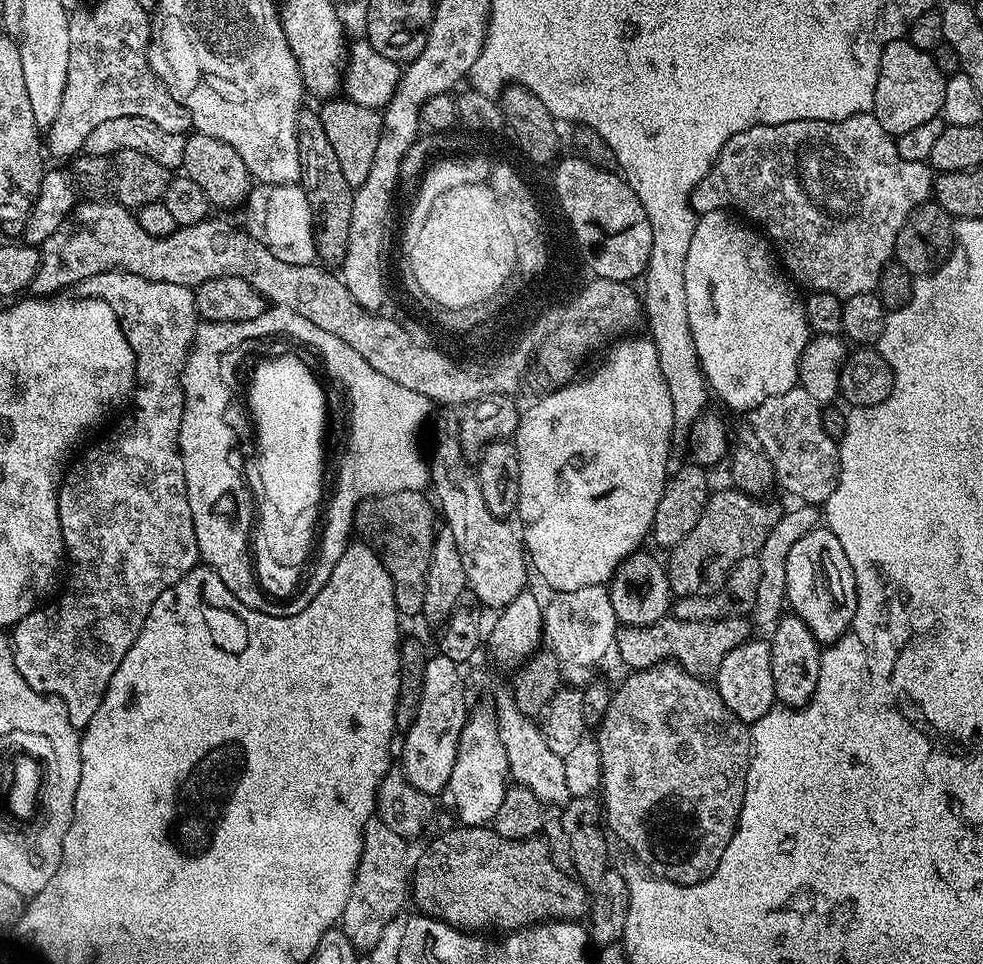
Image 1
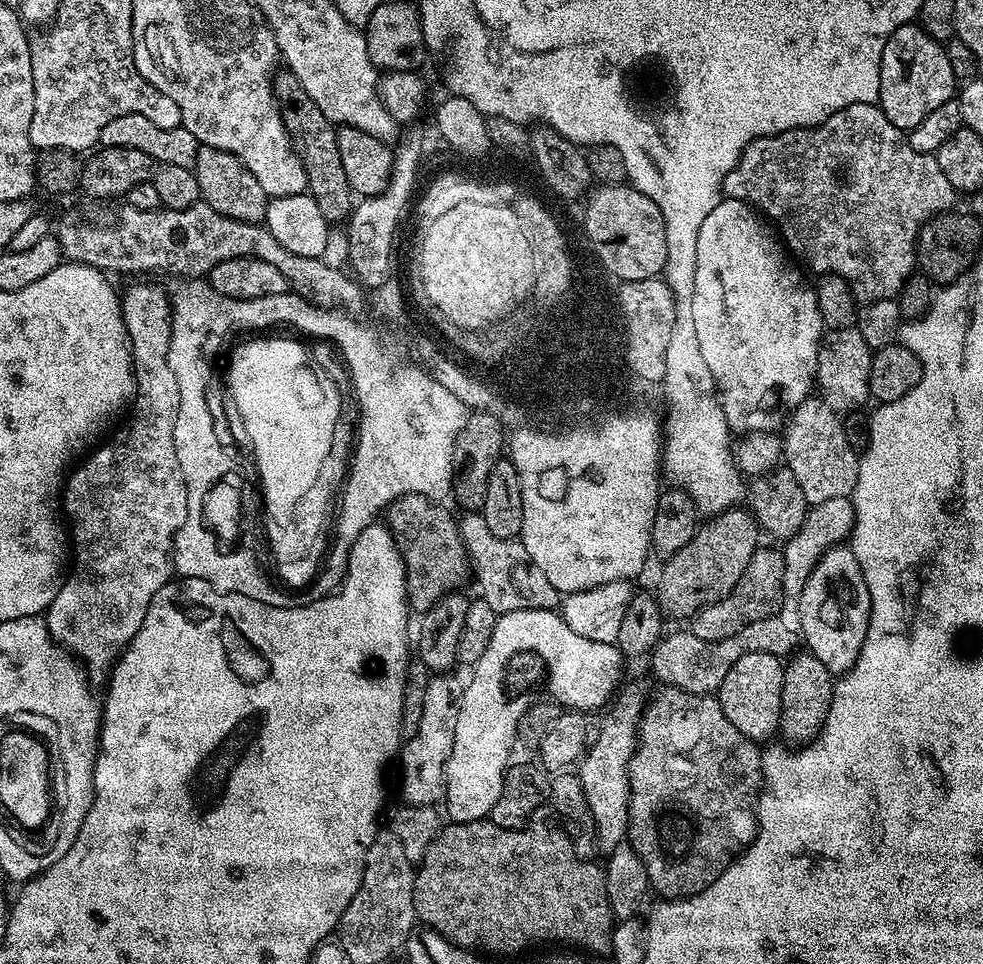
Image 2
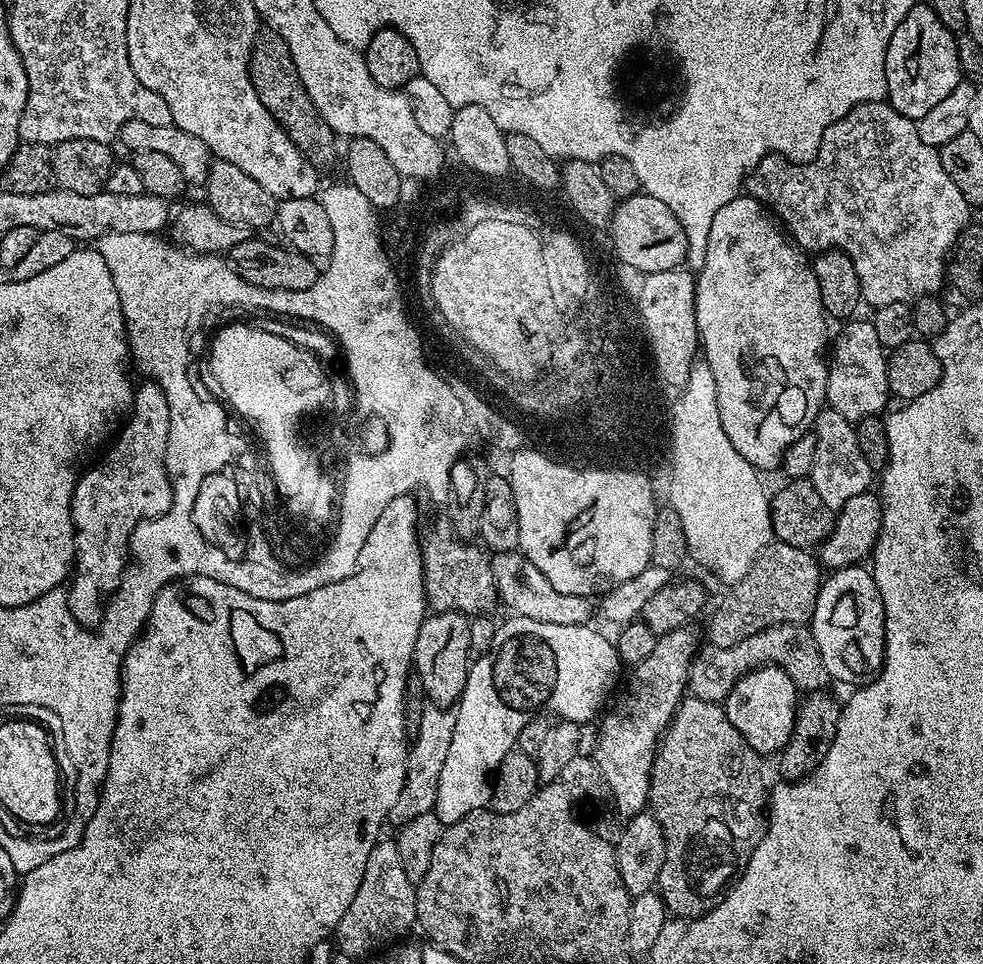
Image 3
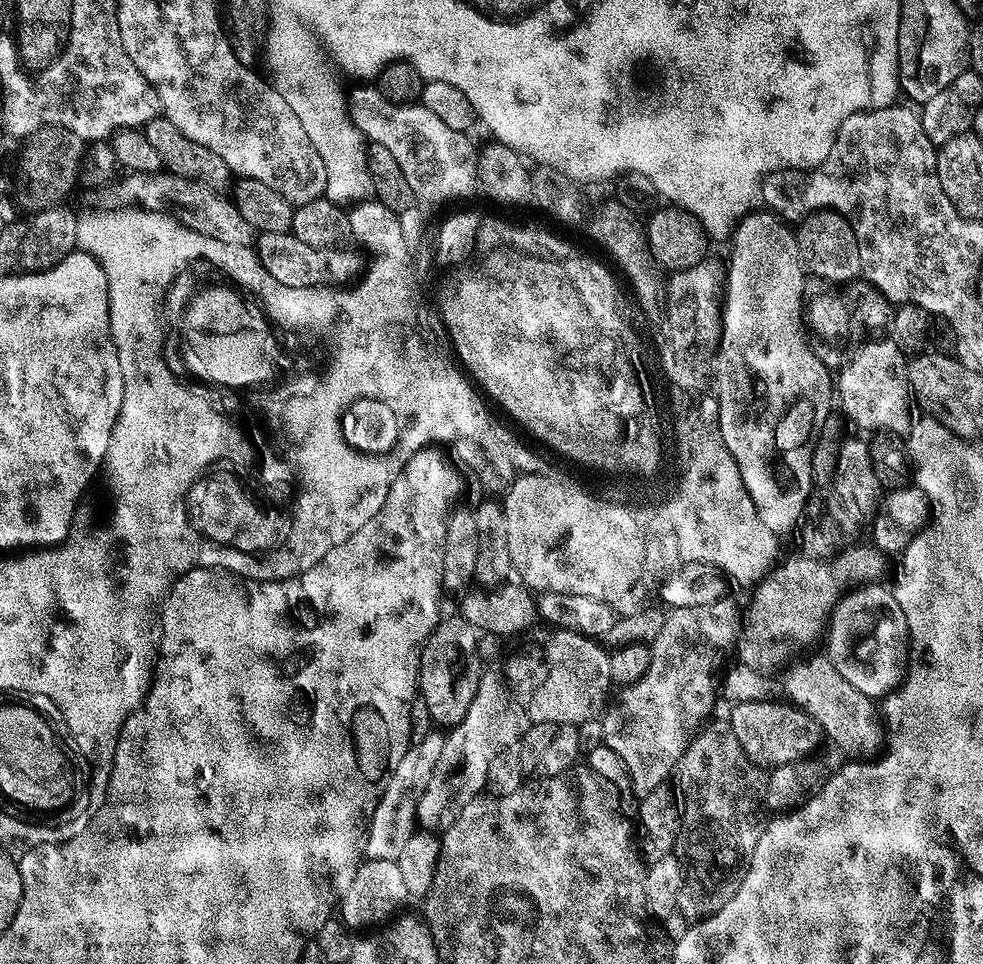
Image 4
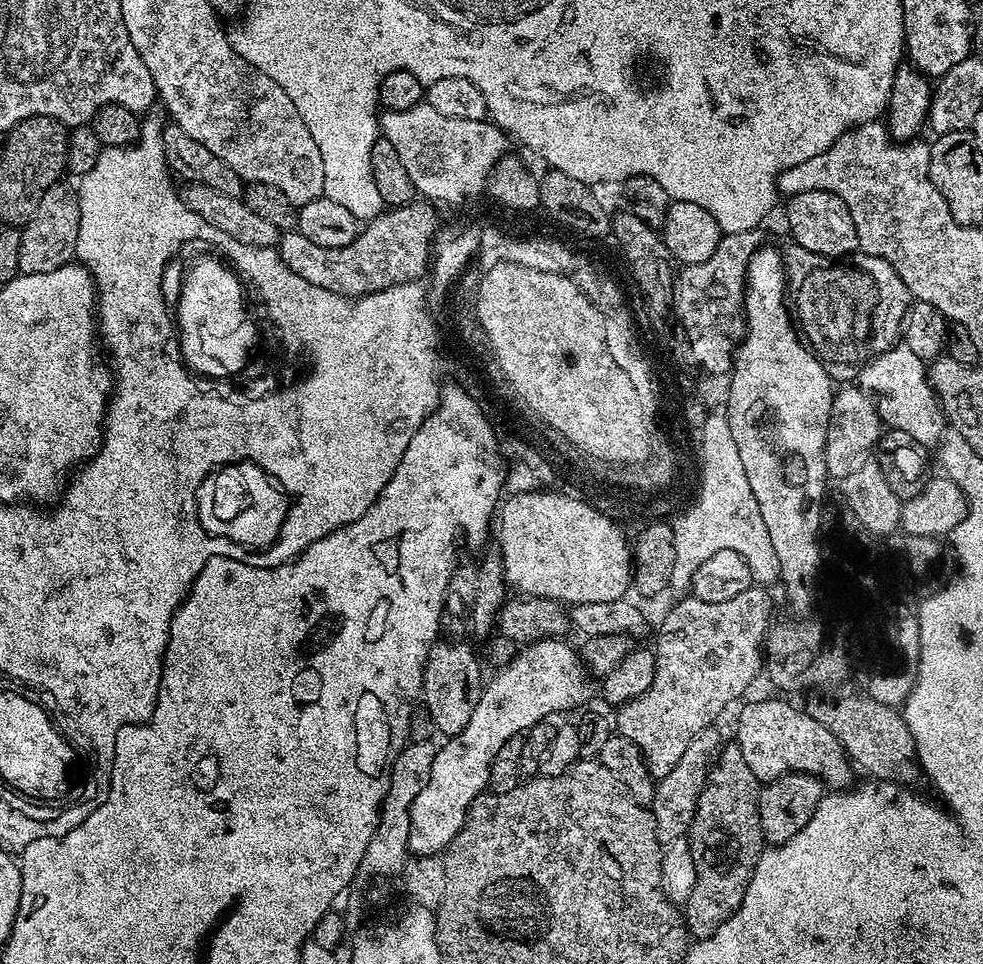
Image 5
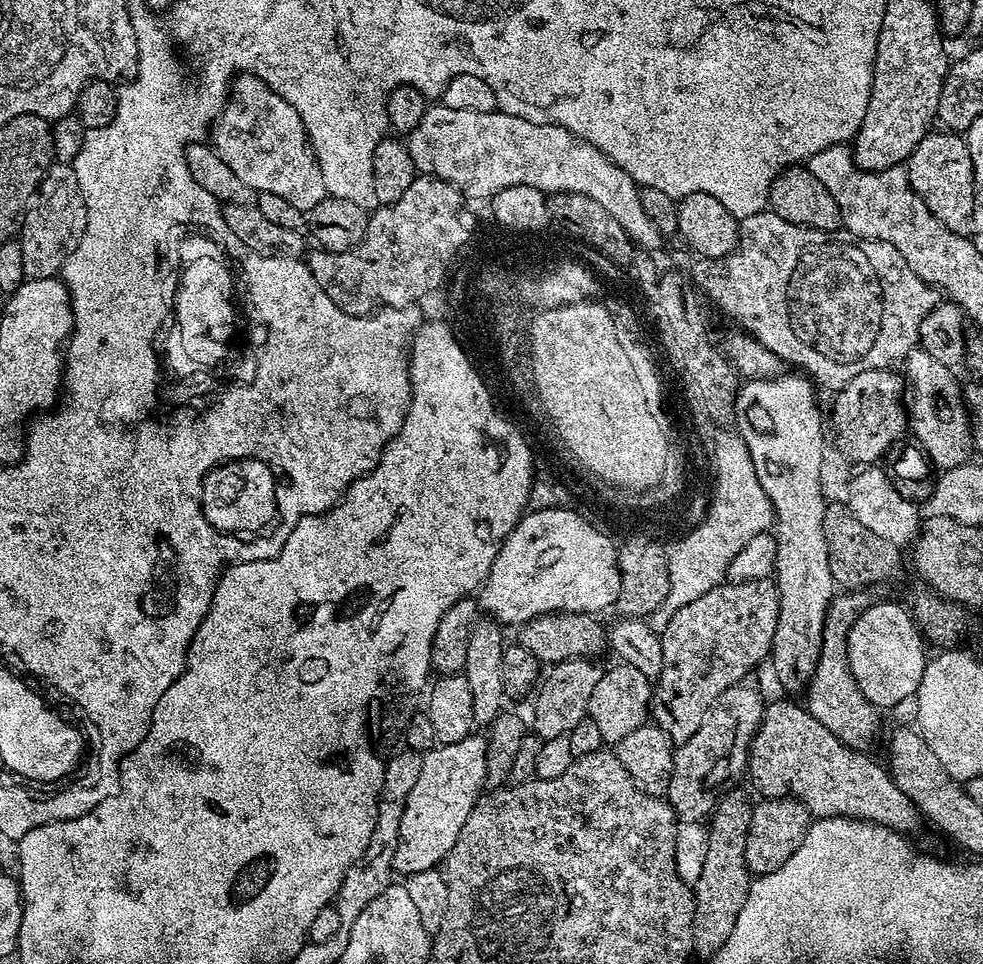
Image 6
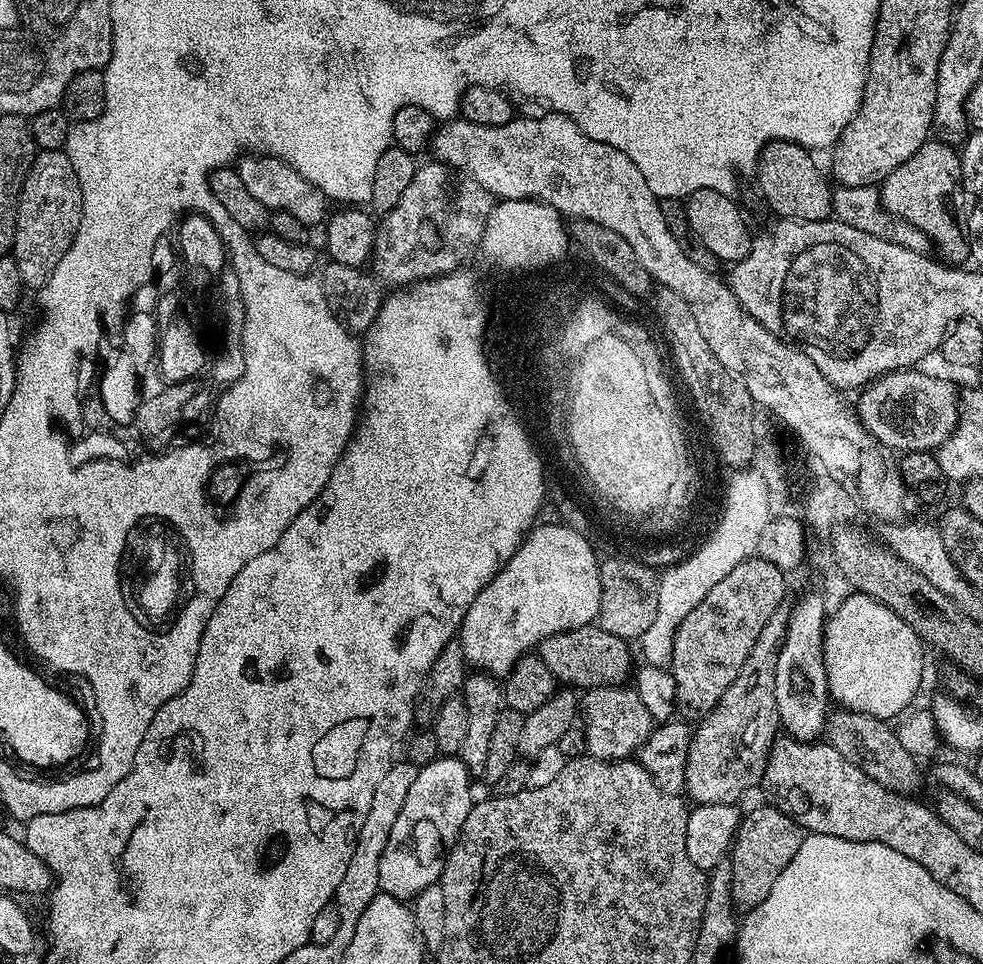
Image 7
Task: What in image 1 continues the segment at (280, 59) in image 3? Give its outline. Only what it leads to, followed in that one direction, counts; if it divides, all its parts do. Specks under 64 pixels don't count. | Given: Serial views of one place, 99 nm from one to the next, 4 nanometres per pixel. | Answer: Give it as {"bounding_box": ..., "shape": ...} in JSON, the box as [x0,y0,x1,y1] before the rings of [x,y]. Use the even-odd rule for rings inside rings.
{"bounding_box":[298,110,354,266],"shape":[[[301,110],[298,114],[298,158],[300,159],[298,182],[306,190],[306,198],[310,198],[310,210],[316,223],[317,257],[325,265],[340,266],[346,258],[354,190],[342,174],[338,157],[330,146],[330,138],[326,138],[326,126],[322,126],[319,111]]]}

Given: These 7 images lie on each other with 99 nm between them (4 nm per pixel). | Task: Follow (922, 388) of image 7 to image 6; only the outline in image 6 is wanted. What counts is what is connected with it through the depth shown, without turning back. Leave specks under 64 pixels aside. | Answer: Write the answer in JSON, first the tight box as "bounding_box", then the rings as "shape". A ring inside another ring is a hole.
{"bounding_box":[830,368,908,466],"shape":[[[885,368],[862,371],[835,393],[830,426],[834,428],[837,447],[853,463],[864,466],[877,463],[879,456],[880,459],[885,457],[890,445],[901,439],[907,431],[908,410],[900,402],[903,392],[905,395],[906,384],[903,377],[895,372]]]}

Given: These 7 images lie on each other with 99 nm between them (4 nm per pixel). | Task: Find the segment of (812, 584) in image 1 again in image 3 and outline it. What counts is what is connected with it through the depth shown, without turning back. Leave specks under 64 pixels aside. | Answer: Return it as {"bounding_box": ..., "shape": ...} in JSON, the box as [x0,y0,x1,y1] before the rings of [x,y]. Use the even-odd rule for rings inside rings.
{"bounding_box":[810,566,884,686],"shape":[[[864,566],[837,568],[823,577],[810,619],[812,637],[822,654],[829,677],[833,681],[860,686],[871,681],[884,664],[884,603],[871,571]]]}

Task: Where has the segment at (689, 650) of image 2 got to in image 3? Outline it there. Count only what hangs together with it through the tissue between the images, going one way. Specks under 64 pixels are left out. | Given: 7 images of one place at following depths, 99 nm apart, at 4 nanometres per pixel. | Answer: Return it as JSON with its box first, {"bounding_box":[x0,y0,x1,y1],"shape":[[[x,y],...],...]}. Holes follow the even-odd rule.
{"bounding_box":[688,623,830,704],"shape":[[[803,623],[776,624],[726,649],[705,647],[697,651],[692,669],[688,671],[688,692],[697,700],[720,704],[730,694],[732,687],[740,681],[740,677],[756,668],[764,667],[766,662],[786,670],[786,674],[790,674],[801,693],[818,692],[827,689],[830,684],[830,677],[822,662],[822,654],[812,637],[811,627]]]}

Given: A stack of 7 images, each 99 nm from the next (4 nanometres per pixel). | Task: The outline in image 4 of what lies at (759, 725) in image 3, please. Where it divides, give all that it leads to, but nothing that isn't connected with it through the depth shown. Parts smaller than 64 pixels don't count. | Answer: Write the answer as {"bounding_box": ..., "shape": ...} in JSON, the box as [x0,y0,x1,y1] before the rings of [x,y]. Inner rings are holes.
{"bounding_box":[730,699,822,770],"shape":[[[772,699],[744,700],[731,709],[732,720],[730,719],[734,738],[738,738],[744,753],[765,770],[811,757],[815,753],[812,751],[819,746],[820,740],[822,741],[820,728],[801,708]]]}

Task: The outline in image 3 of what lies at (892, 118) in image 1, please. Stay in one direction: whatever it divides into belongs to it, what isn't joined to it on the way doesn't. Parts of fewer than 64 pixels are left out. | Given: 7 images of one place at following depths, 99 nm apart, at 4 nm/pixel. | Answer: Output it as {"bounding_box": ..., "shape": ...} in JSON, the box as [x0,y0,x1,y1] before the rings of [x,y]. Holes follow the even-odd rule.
{"bounding_box":[886,2,962,121],"shape":[[[917,2],[898,22],[898,30],[890,38],[886,46],[886,86],[887,103],[892,105],[898,114],[917,121],[937,102],[942,102],[954,86],[962,83],[958,66],[958,50],[956,36],[946,26],[942,26],[942,18],[932,9],[931,3]]]}

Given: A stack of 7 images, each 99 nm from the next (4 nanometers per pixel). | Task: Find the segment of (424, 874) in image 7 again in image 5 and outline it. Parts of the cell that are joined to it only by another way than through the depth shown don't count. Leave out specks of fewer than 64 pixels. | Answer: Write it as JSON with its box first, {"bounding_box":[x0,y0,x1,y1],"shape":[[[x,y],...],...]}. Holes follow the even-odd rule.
{"bounding_box":[408,638,588,856],"shape":[[[553,638],[551,640],[539,640],[533,644],[525,644],[517,651],[516,657],[512,659],[505,668],[499,669],[495,674],[496,677],[492,681],[483,685],[478,702],[474,706],[474,714],[470,714],[470,722],[466,722],[466,730],[462,730],[462,734],[457,736],[449,736],[436,749],[436,757],[434,758],[434,766],[430,766],[430,778],[426,782],[426,786],[422,786],[422,794],[418,794],[418,798],[414,798],[414,802],[410,806],[410,834],[408,835],[408,851],[414,856],[435,856],[443,853],[448,847],[448,843],[458,834],[458,830],[462,826],[462,822],[468,813],[468,807],[474,802],[474,798],[478,798],[488,787],[488,779],[490,778],[490,766],[494,754],[498,754],[498,750],[502,750],[502,742],[506,742],[511,736],[520,736],[528,731],[530,726],[539,724],[552,718],[555,712],[564,712],[567,708],[576,708],[588,696],[588,684],[584,681],[584,672],[586,676],[586,665],[580,658],[580,653],[575,647],[571,648],[567,644],[567,639]]]}

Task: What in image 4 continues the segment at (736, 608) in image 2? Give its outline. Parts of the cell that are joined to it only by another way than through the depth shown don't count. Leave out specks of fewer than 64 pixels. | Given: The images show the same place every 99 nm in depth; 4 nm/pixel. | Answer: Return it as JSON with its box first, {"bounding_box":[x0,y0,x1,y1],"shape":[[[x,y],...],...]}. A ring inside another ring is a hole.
{"bounding_box":[737,545,888,660],"shape":[[[851,545],[833,556],[811,557],[803,554],[788,557],[784,564],[771,567],[759,580],[751,604],[742,618],[742,629],[737,636],[737,651],[741,659],[754,660],[760,652],[772,652],[776,644],[810,644],[824,630],[824,622],[833,615],[837,604],[852,589],[879,581],[888,568],[888,558],[880,550],[868,546]]]}

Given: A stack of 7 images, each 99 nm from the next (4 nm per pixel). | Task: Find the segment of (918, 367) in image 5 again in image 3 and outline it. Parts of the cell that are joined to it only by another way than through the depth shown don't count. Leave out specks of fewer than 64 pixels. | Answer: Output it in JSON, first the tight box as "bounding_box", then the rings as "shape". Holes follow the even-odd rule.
{"bounding_box":[825,318,890,424],"shape":[[[866,318],[860,319],[847,321],[833,348],[831,345],[825,396],[827,405],[853,424],[866,416],[879,415],[887,400],[890,400],[886,350],[878,340],[872,322]]]}

